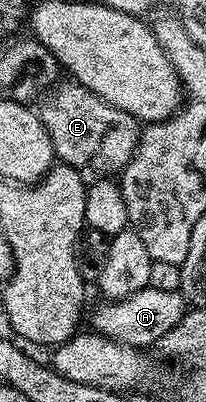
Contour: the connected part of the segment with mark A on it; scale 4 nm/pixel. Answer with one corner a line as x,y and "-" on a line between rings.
150,286
140,289
136,293
132,293
132,297
127,299
116,299
113,301
102,301
102,304
95,309
94,312
89,312
88,323
90,323
95,332
104,337
108,337
117,343
126,343
129,347
137,347
139,349
153,348
160,341
160,337
164,337
164,333
168,333
168,329
173,329
180,317
184,317
188,310
186,298
183,297
181,290
173,291
172,293
164,293
164,289
152,289

